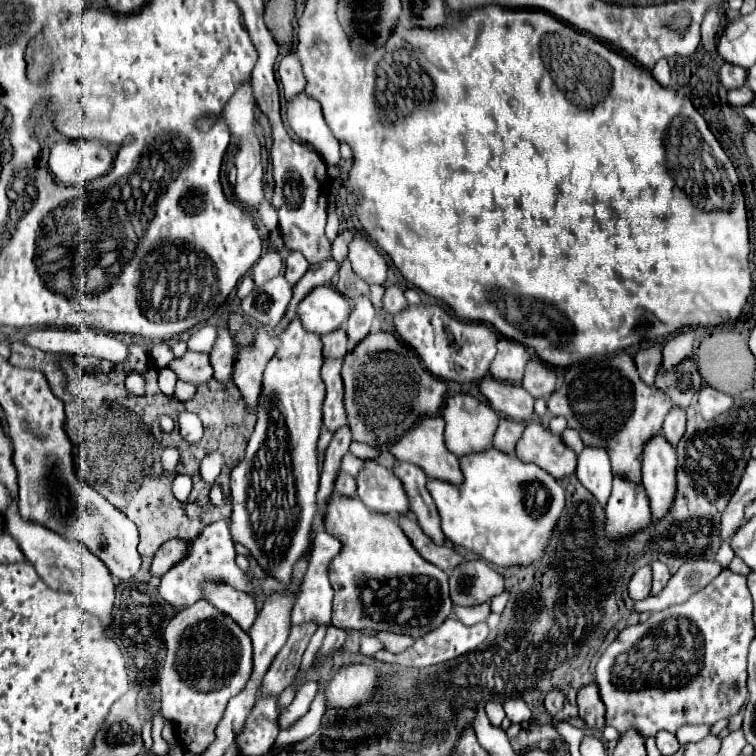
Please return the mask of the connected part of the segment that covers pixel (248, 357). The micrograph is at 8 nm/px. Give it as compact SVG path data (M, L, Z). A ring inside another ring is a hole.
M260 330L256 346L250 348L250 350L240 350L238 352L232 382L240 388L244 400L248 402L248 406L252 410L256 408L256 402L258 402L258 396L260 396L262 372L264 372L268 360L272 358L274 350L276 350L274 340L264 330Z

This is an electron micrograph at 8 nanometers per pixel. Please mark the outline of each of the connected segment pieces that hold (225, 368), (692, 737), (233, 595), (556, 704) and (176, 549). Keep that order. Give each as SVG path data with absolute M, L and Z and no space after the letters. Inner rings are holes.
M218 328L216 342L214 342L212 350L210 350L210 364L214 368L214 378L216 380L220 380L220 382L230 380L234 356L236 356L236 348L234 348L234 342L232 342L228 330Z
M684 726L676 732L676 738L680 744L688 744L688 742L698 742L706 734L710 734L710 726Z
M204 584L204 600L208 600L214 608L218 608L222 614L230 616L244 632L250 630L250 626L256 620L256 602L246 592L236 592L230 584Z
M558 690L548 692L548 696L546 696L546 700L544 700L544 706L546 706L546 712L548 712L550 716L556 716L556 714L562 710L562 706L564 706L564 696L562 696L562 692L558 692Z
M168 540L162 544L162 548L154 555L150 572L154 576L162 576L164 572L168 572L178 560L184 558L184 548L188 548L186 540Z

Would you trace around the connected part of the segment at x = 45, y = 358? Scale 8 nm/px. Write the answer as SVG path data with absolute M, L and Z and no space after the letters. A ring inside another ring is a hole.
M14 342L10 348L12 348L12 354L10 354L10 364L12 366L42 370L42 374L48 378L54 394L58 396L60 392L64 392L62 378L58 376L62 372L56 366L56 356L54 354L46 354L46 352L40 352L36 348L28 348L22 342Z

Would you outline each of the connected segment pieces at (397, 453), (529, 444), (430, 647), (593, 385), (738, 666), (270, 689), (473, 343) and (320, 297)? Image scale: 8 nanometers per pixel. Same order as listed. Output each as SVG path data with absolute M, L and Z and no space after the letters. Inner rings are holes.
M442 416L424 418L416 428L412 428L410 432L406 432L406 434L404 434L396 444L392 444L388 450L390 450L390 454L392 454L398 462L410 462L410 464L416 464L418 468L422 468L428 478L436 478L436 480L460 484L460 482L462 482L462 472L460 472L460 468L458 468L458 458L444 446L442 434L444 434L444 420L442 420Z
M530 422L526 426L524 434L516 442L514 454L524 462L540 466L558 480L576 470L576 454L564 446L560 436L554 436L538 422Z
M448 618L440 628L424 634L422 638L418 638L408 650L404 650L402 654L392 654L392 652L378 652L374 658L382 660L382 662L390 662L390 664L402 664L402 666L416 666L416 668L426 668L426 666L432 666L432 664L440 664L440 662L446 662L446 660L452 660L472 648L476 648L478 644L482 644L488 636L488 624L486 622L480 622L480 624L474 624L474 626L464 626L460 620L454 620L454 618Z
M626 354L600 356L570 366L562 386L550 396L548 412L552 416L564 416L568 428L576 430L586 446L606 448L612 472L622 476L630 484L640 486L640 456L644 444L660 434L664 416L670 412L672 400L654 386L646 386L636 372L634 360Z
M724 568L708 586L704 586L702 590L698 590L688 602L684 604L676 604L670 606L662 612L654 612L646 622L628 626L622 630L622 634L618 634L618 638L606 648L606 652L600 656L598 664L596 664L596 684L600 686L600 696L606 704L606 726L616 728L620 734L624 734L626 730L636 730L640 732L644 738L652 738L658 730L668 730L668 732L676 732L680 726L684 724L714 724L722 718L730 718L734 716L748 698L748 690L746 690L746 656L748 656L748 646L754 638L754 624L752 624L752 596L748 592L748 584L746 584L746 576L742 574L734 574L732 570Z
M304 622L300 626L292 626L288 642L284 644L284 648L278 652L278 656L274 658L270 670L266 672L264 680L262 680L262 692L264 696L280 696L288 686L292 686L294 676L300 668L300 660L302 654L312 638L312 634L316 632L316 624L312 622Z
M418 304L406 306L394 316L394 328L400 340L414 348L426 368L446 382L480 382L488 376L488 368L496 356L496 344L500 340L498 332L484 324L460 322L448 308L438 304Z
M330 286L314 288L298 304L298 318L302 320L304 328L318 336L342 328L348 316L350 316L348 300L336 288Z

